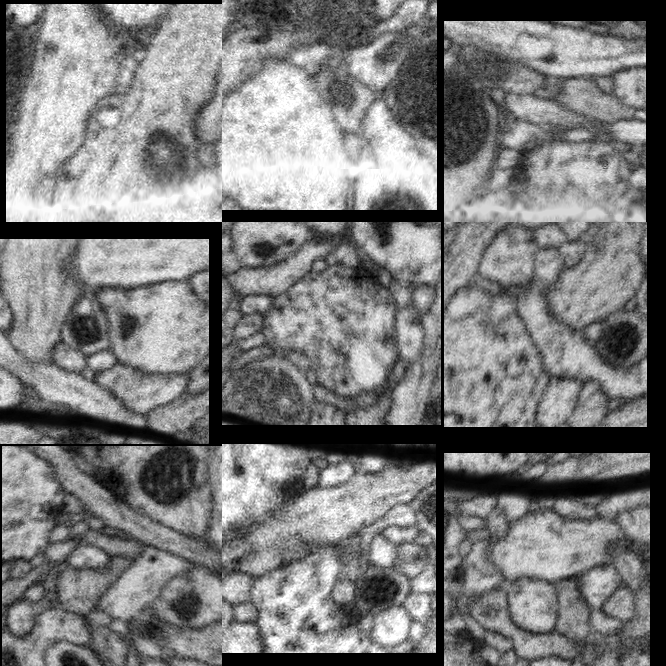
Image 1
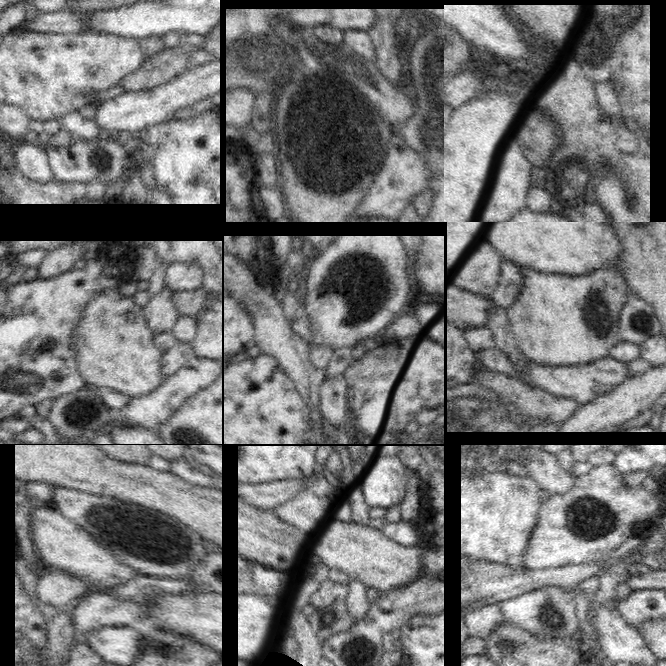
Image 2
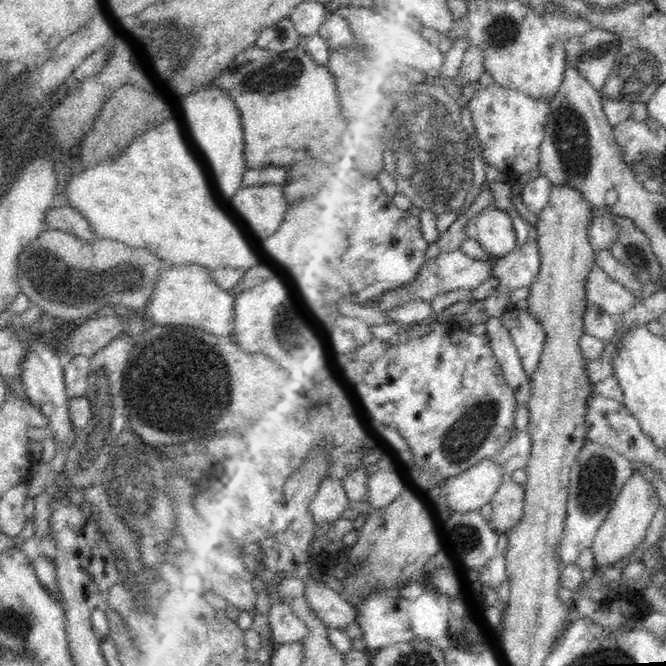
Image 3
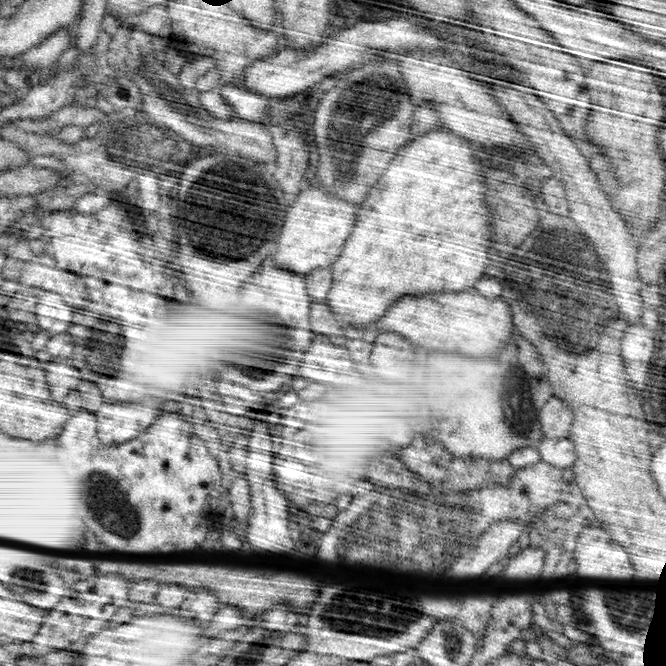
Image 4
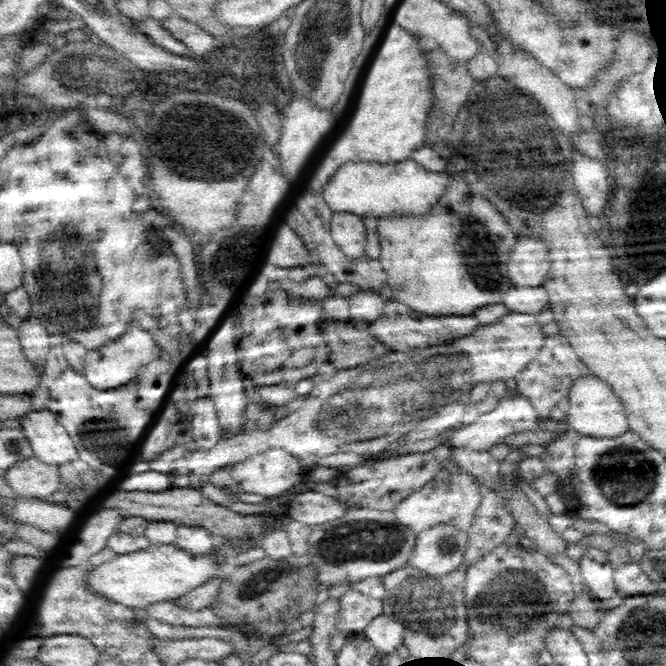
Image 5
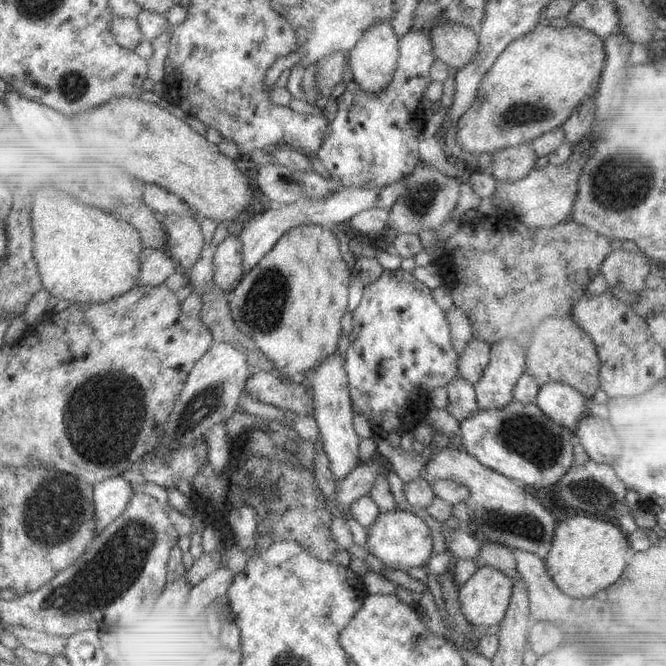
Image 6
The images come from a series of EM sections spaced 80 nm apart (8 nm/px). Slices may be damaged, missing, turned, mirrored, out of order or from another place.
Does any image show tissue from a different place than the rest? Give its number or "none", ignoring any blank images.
6

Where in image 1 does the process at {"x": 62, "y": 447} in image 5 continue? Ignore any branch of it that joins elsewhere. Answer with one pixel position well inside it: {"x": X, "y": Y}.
{"x": 559, "y": 399}

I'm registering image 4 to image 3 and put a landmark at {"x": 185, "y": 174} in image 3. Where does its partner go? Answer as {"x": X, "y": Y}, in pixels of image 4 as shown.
{"x": 429, "y": 253}

